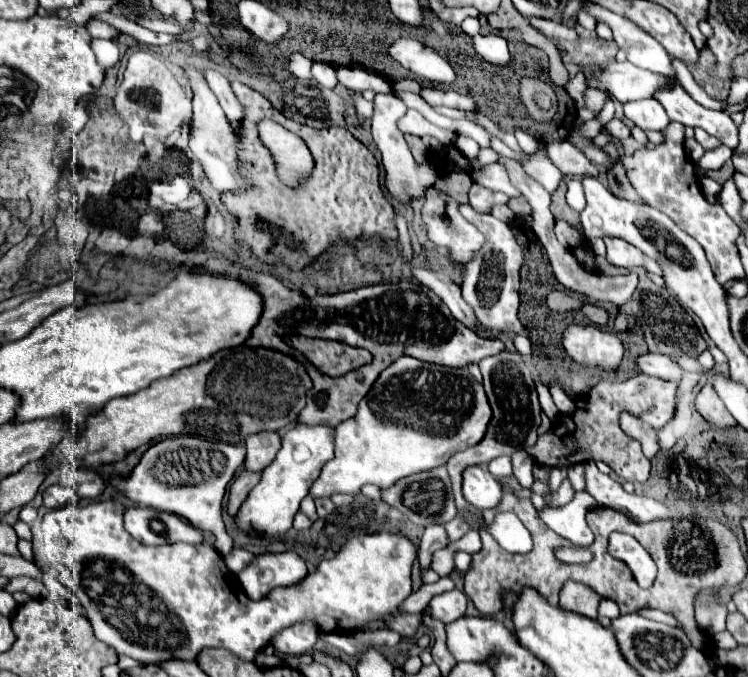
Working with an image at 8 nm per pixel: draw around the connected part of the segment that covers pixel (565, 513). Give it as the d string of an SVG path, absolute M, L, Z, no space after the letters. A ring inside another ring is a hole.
M580 491L574 495L574 499L558 509L544 509L540 511L540 519L554 529L558 535L566 537L578 547L588 547L594 541L594 535L586 523L586 513L596 507L596 499L588 495L588 491Z

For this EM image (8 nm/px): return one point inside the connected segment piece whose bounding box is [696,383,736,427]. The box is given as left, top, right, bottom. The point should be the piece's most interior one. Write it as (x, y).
(708, 403)

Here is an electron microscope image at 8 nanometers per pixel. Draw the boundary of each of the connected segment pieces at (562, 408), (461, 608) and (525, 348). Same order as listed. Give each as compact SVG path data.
M556 384L548 386L552 399L561 414L572 414L576 409L576 404L566 393Z
M458 589L442 593L442 595L436 595L428 605L430 617L440 619L442 623L450 623L450 621L454 621L454 619L464 615L466 601L468 601L466 595L462 591L458 591Z
M525 332L516 335L513 342L518 353L524 356L531 355L531 342L528 335Z

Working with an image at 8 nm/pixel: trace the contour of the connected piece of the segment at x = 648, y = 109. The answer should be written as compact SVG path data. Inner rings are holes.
M652 97L652 99L642 99L642 101L628 101L624 103L624 113L626 117L638 125L640 129L652 129L652 131L662 131L670 119L664 111L664 107Z

